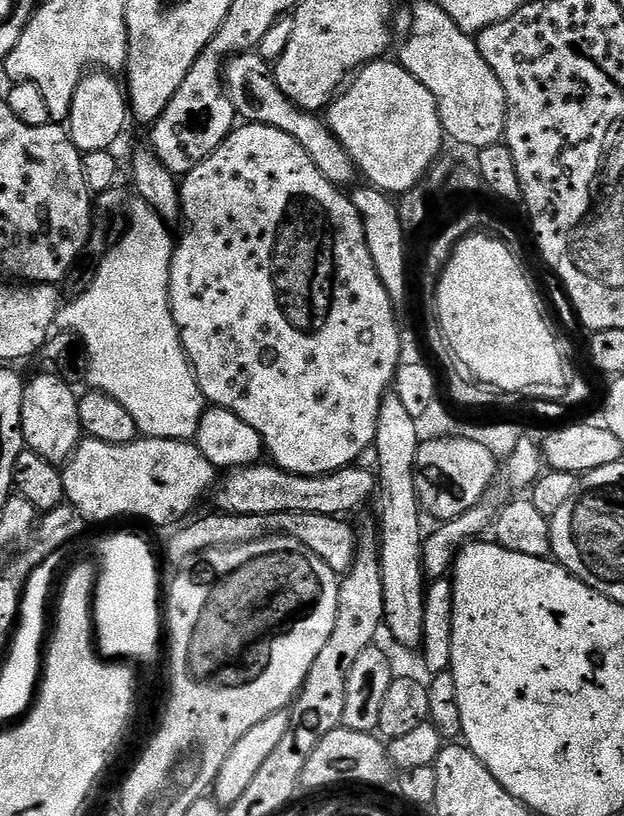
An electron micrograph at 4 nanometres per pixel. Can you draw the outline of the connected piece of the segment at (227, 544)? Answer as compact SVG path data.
M279 512L263 516L262 514L242 514L241 516L230 516L227 514L215 514L208 516L205 520L193 519L193 524L185 523L181 532L172 536L168 544L168 552L176 559L183 562L192 559L199 552L205 552L211 548L233 548L235 544L249 544L255 540L263 540L273 536L293 536L302 546L306 546L330 570L343 574L350 570L352 563L356 561L356 549L358 547L357 529L352 529L347 519L338 516L327 516L326 514L310 514L309 512Z

